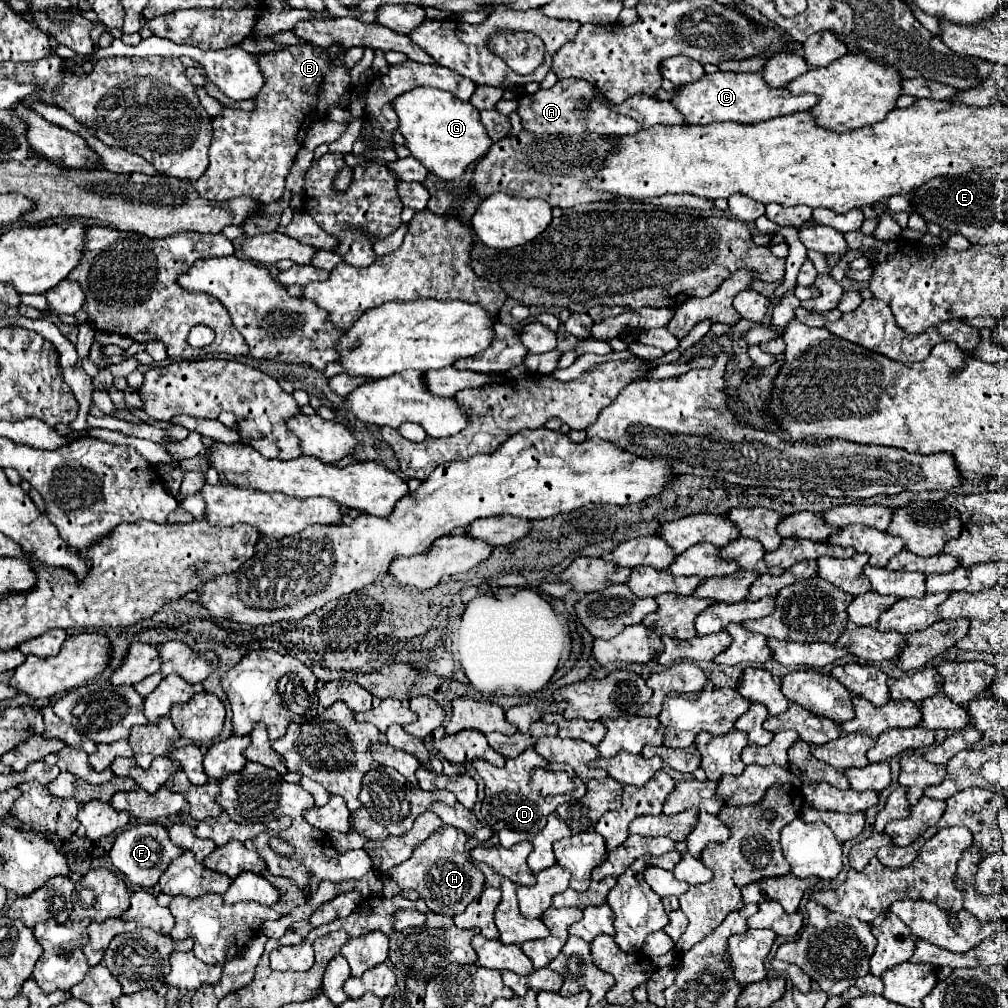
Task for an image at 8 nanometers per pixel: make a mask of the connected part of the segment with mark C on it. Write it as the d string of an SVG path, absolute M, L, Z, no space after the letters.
M714 73L704 75L700 81L684 85L678 95L674 95L672 105L684 113L686 121L692 125L708 125L716 121L738 121L738 123L760 123L782 115L792 115L798 111L808 111L816 105L812 93L792 95L788 89L772 89L762 81L762 73Z

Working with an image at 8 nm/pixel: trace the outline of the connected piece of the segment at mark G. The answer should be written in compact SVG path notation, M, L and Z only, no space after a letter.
M416 87L416 89L400 95L394 101L394 109L396 109L398 119L400 119L400 129L398 131L406 137L406 147L412 151L412 157L422 161L424 167L432 175L438 175L440 179L448 181L448 179L460 177L468 169L468 165L472 165L478 159L482 159L488 153L490 145L492 145L492 139L488 137L486 127L480 121L480 111L472 103L468 103L468 101L466 103L458 101L448 91L434 89L434 87Z

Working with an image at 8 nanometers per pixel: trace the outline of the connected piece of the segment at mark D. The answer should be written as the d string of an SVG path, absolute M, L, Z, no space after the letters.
M526 749L518 757L506 759L504 767L494 767L484 759L474 759L474 769L484 779L484 785L486 785L486 797L482 801L482 821L484 821L484 825L488 825L492 831L498 833L502 847L508 849L514 843L532 841L536 837L536 833L540 829L544 829L546 817L550 813L554 813L558 805L566 803L566 799L570 797L570 795L540 797L538 793L532 793L532 789L530 789L532 771L540 769L540 767L546 769L546 765L548 763L534 749Z

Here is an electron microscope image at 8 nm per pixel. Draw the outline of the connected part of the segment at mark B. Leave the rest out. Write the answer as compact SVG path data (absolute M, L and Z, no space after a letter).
M302 43L302 45L296 45L296 47L284 47L284 49L278 51L278 53L262 53L262 55L260 55L260 69L262 69L262 73L264 73L264 87L260 89L260 93L258 93L256 99L254 99L254 101L256 101L256 109L254 109L252 113L246 113L246 111L236 111L236 109L224 107L222 115L216 117L216 119L212 119L214 137L212 137L212 145L210 145L210 165L208 165L208 169L206 169L206 173L204 173L198 181L192 181L192 187L194 187L204 199L212 199L212 201L224 201L224 199L242 197L242 195L254 197L260 205L270 205L270 203L278 201L278 199L284 195L284 179L286 179L286 175L288 175L288 171L290 171L290 167L292 167L292 161L294 161L298 149L304 145L306 131L308 131L314 123L326 119L328 107L338 105L340 97L350 91L350 83L348 83L350 77L348 77L348 69L342 67L342 57L344 57L344 49L342 49L340 45L332 45L332 47L328 47L328 49L322 49L322 47L312 45L312 43Z

